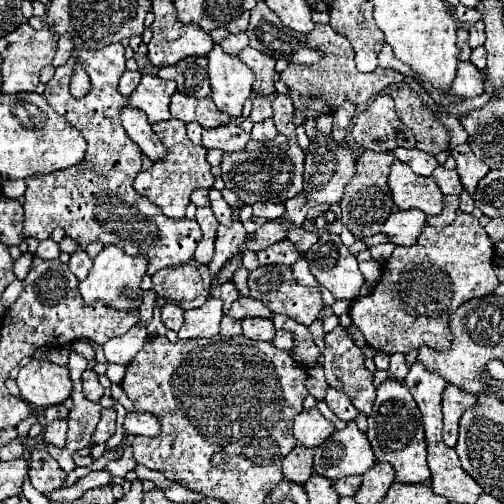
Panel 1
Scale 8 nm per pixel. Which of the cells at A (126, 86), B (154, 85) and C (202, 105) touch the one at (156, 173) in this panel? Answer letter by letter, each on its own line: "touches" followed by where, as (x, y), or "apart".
A: apart
B: touches (162, 121)
C: touches (179, 119)

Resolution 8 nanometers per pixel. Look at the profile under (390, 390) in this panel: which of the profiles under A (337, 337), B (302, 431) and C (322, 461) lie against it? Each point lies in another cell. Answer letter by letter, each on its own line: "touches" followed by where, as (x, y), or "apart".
A: touches (373, 402)
B: apart
C: touches (371, 445)

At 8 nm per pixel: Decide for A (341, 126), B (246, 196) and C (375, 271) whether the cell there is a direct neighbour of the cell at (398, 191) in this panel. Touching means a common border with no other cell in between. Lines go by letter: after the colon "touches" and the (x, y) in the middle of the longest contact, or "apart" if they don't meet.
A: apart
B: apart
C: apart

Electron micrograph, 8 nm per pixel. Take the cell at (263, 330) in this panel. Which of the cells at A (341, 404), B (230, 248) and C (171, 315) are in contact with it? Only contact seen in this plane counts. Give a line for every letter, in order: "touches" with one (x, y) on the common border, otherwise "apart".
A: apart
B: apart
C: apart

